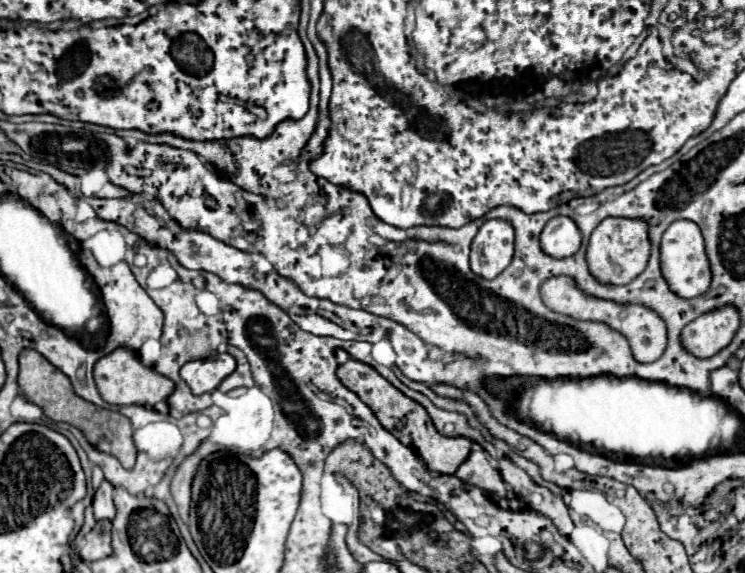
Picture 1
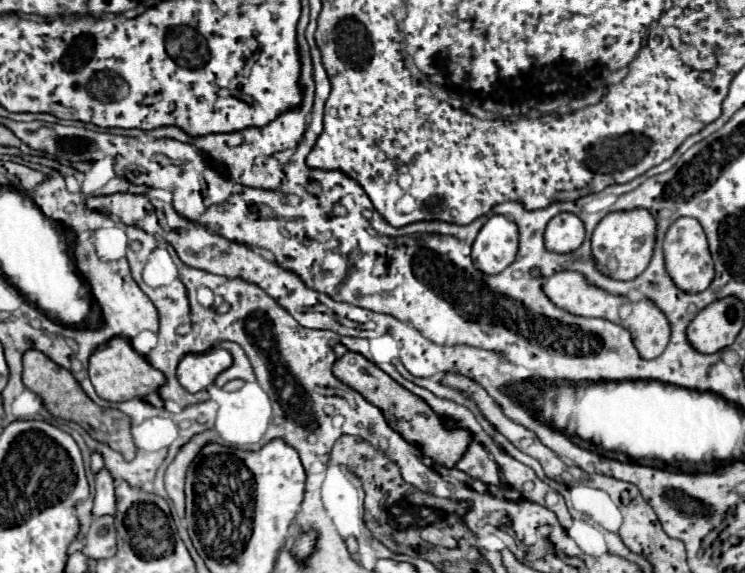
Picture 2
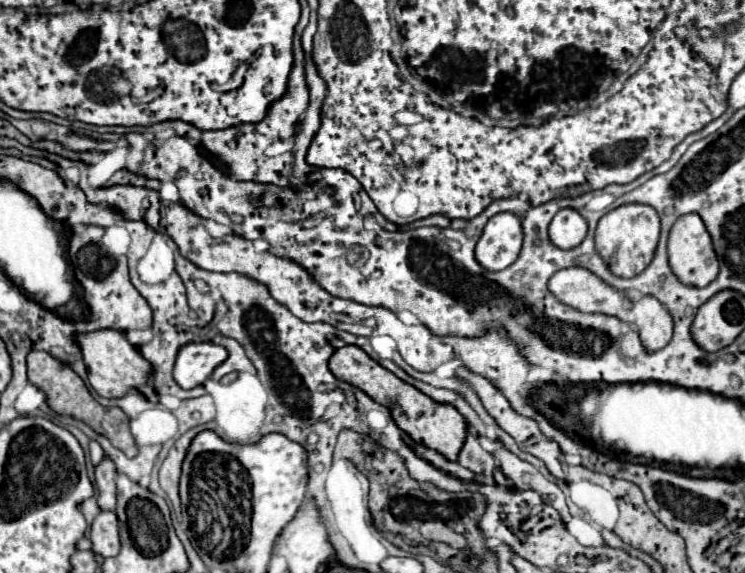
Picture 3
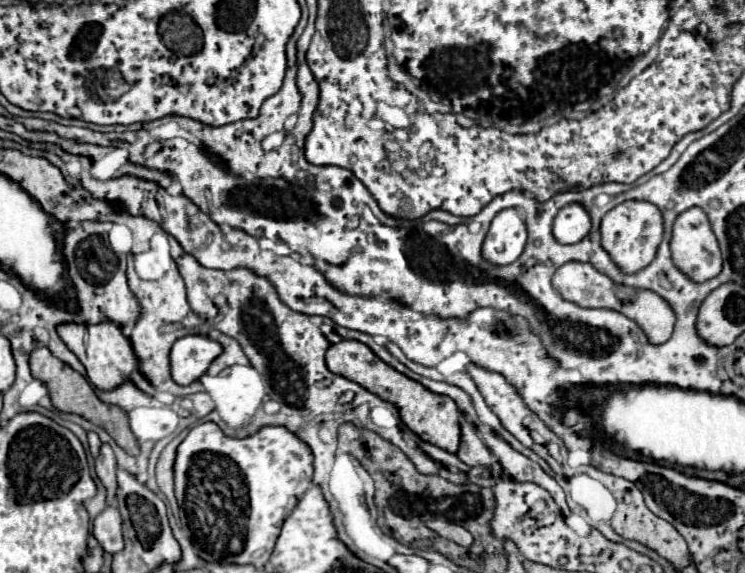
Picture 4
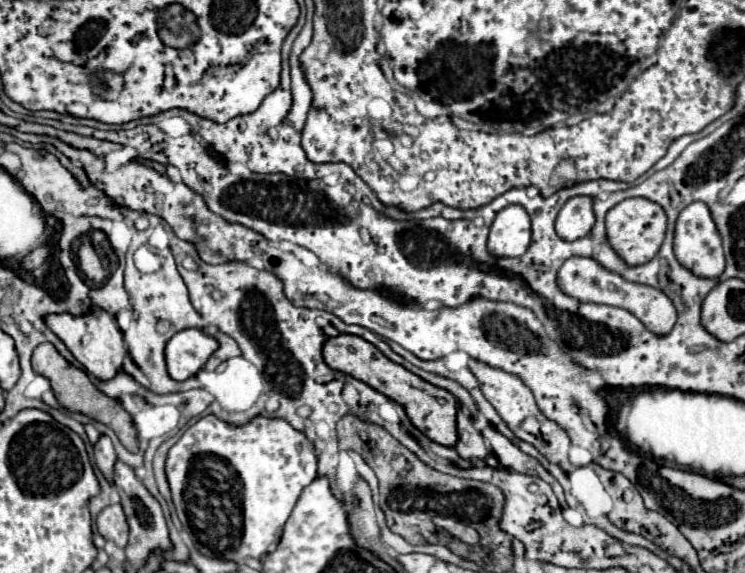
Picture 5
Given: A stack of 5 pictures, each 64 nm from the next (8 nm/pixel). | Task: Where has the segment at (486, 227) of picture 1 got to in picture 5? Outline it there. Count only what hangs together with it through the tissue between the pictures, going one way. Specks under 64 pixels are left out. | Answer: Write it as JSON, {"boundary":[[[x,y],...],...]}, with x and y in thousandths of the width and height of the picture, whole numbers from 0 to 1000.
{"boundary":[[[685,356],[668,370],[658,394],[655,433],[663,447],[693,450],[701,447],[714,419],[711,377],[698,356]]]}

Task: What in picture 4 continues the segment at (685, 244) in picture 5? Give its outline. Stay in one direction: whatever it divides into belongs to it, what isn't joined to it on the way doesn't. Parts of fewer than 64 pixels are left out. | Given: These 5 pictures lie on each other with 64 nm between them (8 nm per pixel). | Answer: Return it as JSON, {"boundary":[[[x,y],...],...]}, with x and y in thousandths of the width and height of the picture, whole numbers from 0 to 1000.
{"boundary":[[[937,360],[918,366],[907,380],[905,401],[902,401],[902,419],[899,419],[899,436],[902,436],[905,461],[932,492],[948,492],[948,489],[953,489],[969,475],[969,447],[966,447],[964,419],[953,398],[948,370]]]}

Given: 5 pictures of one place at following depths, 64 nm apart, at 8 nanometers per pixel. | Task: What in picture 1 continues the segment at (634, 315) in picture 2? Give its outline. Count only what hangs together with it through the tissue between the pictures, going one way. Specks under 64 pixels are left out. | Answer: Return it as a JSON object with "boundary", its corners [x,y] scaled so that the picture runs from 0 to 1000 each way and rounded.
{"boundary":[[[744,482],[744,485],[736,485],[728,496],[725,510],[728,510],[730,531],[736,538],[741,538],[744,545],[760,548],[760,551],[773,555],[773,558],[813,562],[821,572],[827,572],[830,579],[835,579],[846,593],[848,618],[851,618],[851,625],[856,632],[878,632],[894,611],[894,565],[870,534],[862,534],[862,531],[830,531],[830,527],[821,527],[821,524],[789,517],[787,510],[779,510],[779,503],[773,499],[773,492],[765,482]]]}

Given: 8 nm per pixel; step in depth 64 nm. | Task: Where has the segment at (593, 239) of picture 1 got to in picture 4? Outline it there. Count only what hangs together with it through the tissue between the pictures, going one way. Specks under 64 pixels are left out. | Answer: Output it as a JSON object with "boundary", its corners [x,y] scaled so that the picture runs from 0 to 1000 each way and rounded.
{"boundary":[[[840,349],[838,356],[824,360],[808,380],[808,394],[805,394],[811,436],[821,447],[821,454],[840,478],[851,478],[867,468],[878,454],[889,408],[891,408],[891,380],[889,380],[886,363],[864,349]]]}

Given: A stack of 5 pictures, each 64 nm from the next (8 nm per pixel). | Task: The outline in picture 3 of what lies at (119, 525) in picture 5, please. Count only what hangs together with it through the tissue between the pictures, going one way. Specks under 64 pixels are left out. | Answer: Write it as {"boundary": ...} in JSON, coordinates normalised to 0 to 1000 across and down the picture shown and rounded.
{"boundary":[[[134,894],[121,918],[123,960],[132,970],[156,970],[161,963],[161,935],[158,935],[158,904],[156,894]]]}

